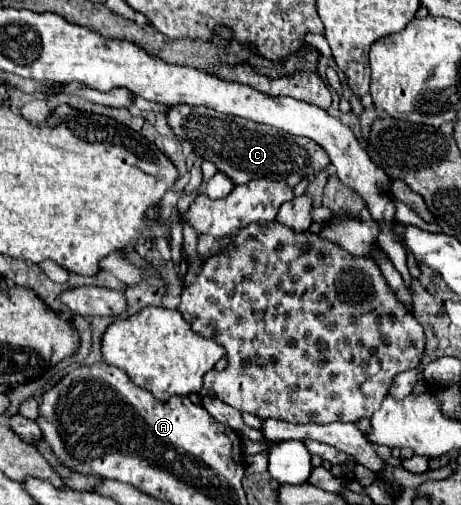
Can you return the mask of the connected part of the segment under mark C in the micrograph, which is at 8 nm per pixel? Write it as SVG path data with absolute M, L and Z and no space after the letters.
M170 107L168 121L180 143L188 141L198 157L210 159L218 167L218 171L226 173L234 183L246 183L250 179L268 177L274 181L286 181L294 187L304 177L316 175L330 163L326 151L308 137L296 137L272 125L230 117L224 113L210 111L206 107Z

